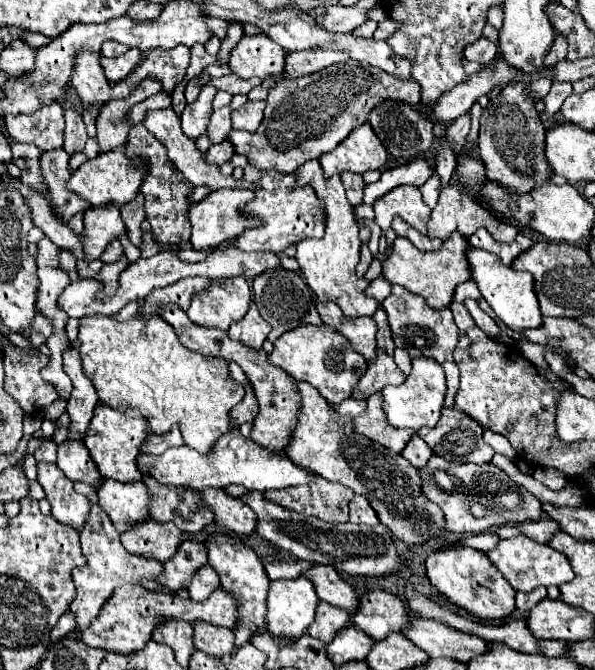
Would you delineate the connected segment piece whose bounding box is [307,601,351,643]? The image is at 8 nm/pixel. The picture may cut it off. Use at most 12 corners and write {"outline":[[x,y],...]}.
{"outline":[[319,603],[309,635],[331,643],[347,627],[349,613]]}

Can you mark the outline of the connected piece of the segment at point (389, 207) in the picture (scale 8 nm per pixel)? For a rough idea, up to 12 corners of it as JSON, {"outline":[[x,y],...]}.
{"outline":[[395,187],[373,203],[382,230],[379,253],[386,254],[385,234],[399,215],[425,233],[431,209],[419,187]]}

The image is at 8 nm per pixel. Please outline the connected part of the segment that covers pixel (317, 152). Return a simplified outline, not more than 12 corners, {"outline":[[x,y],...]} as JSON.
{"outline":[[349,59],[269,91],[225,141],[261,171],[333,151],[421,85]]}

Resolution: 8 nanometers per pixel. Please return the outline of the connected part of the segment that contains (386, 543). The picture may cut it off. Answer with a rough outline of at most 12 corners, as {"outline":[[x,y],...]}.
{"outline":[[263,493],[241,497],[255,531],[339,573],[401,571],[391,531],[305,517]]}

